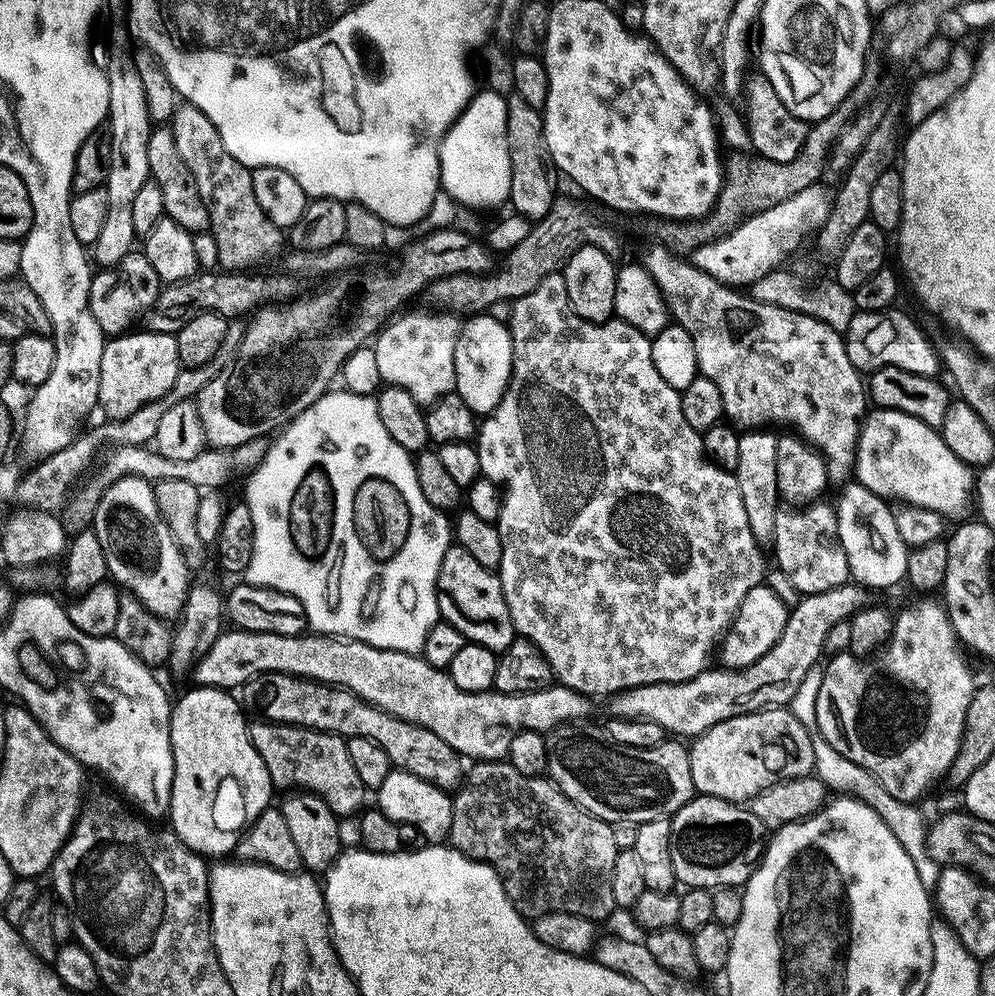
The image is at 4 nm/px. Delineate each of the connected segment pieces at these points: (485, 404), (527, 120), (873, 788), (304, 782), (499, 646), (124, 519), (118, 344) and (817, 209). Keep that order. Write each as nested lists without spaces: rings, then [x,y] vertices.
[[[476,314],[467,319],[460,329],[456,347],[456,387],[454,391],[477,414],[490,414],[502,402],[512,380],[512,334],[507,323],[495,320],[492,314]]]
[[[518,95],[507,97],[506,146],[510,150],[510,194],[511,211],[527,220],[537,221],[551,210],[558,199],[556,180],[552,177],[554,165],[544,141],[544,118],[541,109],[530,106]]]
[[[823,667],[812,668],[810,674],[802,678],[802,686],[798,686],[790,705],[794,718],[798,718],[798,722],[806,726],[806,734],[810,734],[810,746],[814,746],[814,775],[824,783],[829,793],[851,796],[852,799],[860,800],[866,806],[870,806],[870,810],[874,810],[874,814],[878,814],[878,818],[882,818],[882,822],[890,826],[890,834],[894,834],[894,838],[902,842],[902,850],[910,854],[910,862],[914,862],[914,870],[918,870],[918,878],[922,878],[922,886],[926,886],[929,890],[935,889],[942,865],[932,857],[929,848],[930,824],[929,821],[924,821],[923,814],[916,809],[919,807],[907,800],[894,798],[894,794],[890,794],[890,790],[886,790],[886,786],[882,786],[882,782],[878,782],[878,778],[874,778],[870,770],[862,770],[858,762],[850,762],[846,754],[838,754],[838,750],[834,750],[834,746],[830,746],[830,742],[822,738],[822,730],[818,730],[816,721],[816,703],[818,702],[818,690],[822,690],[823,677]]]
[[[263,718],[253,719],[248,733],[277,789],[289,787],[321,796],[340,818],[351,812],[359,813],[365,807],[366,789],[362,778],[358,778],[358,770],[354,770],[354,762],[350,762],[345,737],[335,736],[333,732],[315,732],[313,728],[300,728],[296,724],[277,724]]]
[[[453,543],[442,558],[436,579],[436,597],[440,607],[439,615],[450,622],[450,626],[462,630],[465,641],[481,644],[499,654],[506,650],[506,646],[510,646],[512,640],[517,639],[499,575],[493,569],[482,566],[482,562],[477,562],[458,543]]]
[[[140,476],[115,480],[102,494],[90,527],[102,542],[109,577],[123,591],[133,592],[155,616],[179,617],[190,587],[190,569],[158,508],[152,484]]]
[[[128,330],[119,336],[111,337],[102,350],[102,375],[98,381],[99,407],[109,421],[125,420],[130,414],[142,410],[146,402],[154,402],[174,386],[174,378],[178,378],[181,370],[178,342],[170,332],[145,332],[143,330]]]
[[[820,182],[811,184],[805,190],[800,190],[798,194],[794,194],[772,207],[746,216],[733,229],[719,238],[705,241],[695,247],[694,254],[692,254],[693,264],[704,273],[710,274],[720,284],[735,288],[751,287],[753,282],[779,269],[783,265],[781,263],[801,246],[808,234],[810,236],[813,232],[819,231],[825,224],[831,208],[831,197],[822,185],[823,183]]]

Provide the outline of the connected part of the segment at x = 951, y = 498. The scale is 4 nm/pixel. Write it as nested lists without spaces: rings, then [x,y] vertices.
[[[873,407],[865,415],[860,426],[860,440],[856,444],[855,479],[875,496],[882,496],[892,502],[905,502],[916,506],[926,506],[938,515],[951,518],[960,515],[974,496],[974,472],[950,451],[950,446],[940,437],[939,431],[924,422],[918,422],[902,410]]]

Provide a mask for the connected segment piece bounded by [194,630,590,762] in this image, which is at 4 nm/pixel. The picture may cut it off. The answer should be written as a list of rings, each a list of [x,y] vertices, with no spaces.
[[[239,630],[221,631],[218,642],[214,642],[214,646],[210,646],[210,650],[206,650],[206,654],[202,659],[197,661],[194,667],[194,674],[196,674],[195,683],[206,688],[222,688],[225,690],[236,690],[236,687],[247,685],[248,681],[254,676],[261,676],[263,672],[282,672],[290,674],[291,676],[307,676],[310,680],[320,680],[324,684],[335,684],[341,688],[346,688],[348,691],[353,692],[354,695],[360,696],[366,702],[370,702],[374,706],[378,706],[382,710],[386,710],[391,716],[402,718],[411,724],[422,726],[426,730],[434,730],[434,734],[438,734],[438,738],[442,738],[442,742],[446,742],[454,751],[460,753],[461,757],[469,758],[476,762],[500,762],[507,757],[510,750],[510,742],[514,742],[514,734],[525,732],[526,730],[534,730],[535,732],[543,732],[545,734],[552,731],[553,728],[559,724],[570,724],[573,722],[580,722],[585,719],[584,716],[588,712],[589,699],[580,695],[579,692],[570,690],[563,686],[553,686],[551,688],[543,688],[537,692],[515,692],[514,694],[506,694],[505,692],[497,692],[489,690],[486,692],[467,692],[458,686],[454,686],[451,676],[447,671],[442,668],[435,668],[430,666],[424,661],[423,655],[413,654],[410,652],[395,652],[389,648],[381,648],[363,644],[356,639],[346,640],[337,638],[335,636],[322,636],[319,634],[301,634],[298,636],[287,636],[286,634],[266,634],[265,632],[241,632]]]

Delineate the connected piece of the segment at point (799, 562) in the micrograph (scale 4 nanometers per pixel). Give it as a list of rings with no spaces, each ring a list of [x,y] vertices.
[[[824,503],[788,506],[777,511],[774,518],[774,534],[770,544],[776,547],[775,567],[786,574],[786,578],[790,578],[790,582],[794,582],[796,589],[804,596],[834,590],[850,580],[846,550],[842,550],[842,538],[838,534],[835,507]]]

